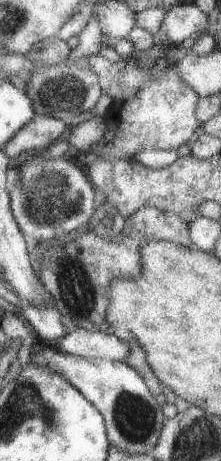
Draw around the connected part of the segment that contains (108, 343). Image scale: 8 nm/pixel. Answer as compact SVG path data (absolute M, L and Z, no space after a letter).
M75 328L65 332L55 343L58 351L83 358L123 362L129 356L129 345L112 334L103 331L86 331Z

